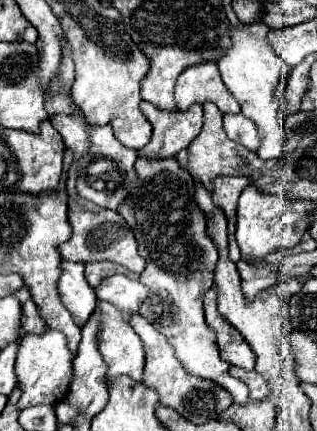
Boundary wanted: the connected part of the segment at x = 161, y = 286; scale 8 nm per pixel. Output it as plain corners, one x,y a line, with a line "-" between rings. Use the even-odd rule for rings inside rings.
139,157
135,171
139,185
119,207
119,213
131,227
139,243
139,253
147,261
141,281
151,289
151,297
141,305
139,315
167,337
187,373
221,385
233,397
233,403
247,405
249,389
229,375
231,365
219,357
215,335
205,325
203,317
203,295
213,285
213,271
219,255
215,243
207,235
203,211
193,199
193,177
179,167
175,157
171,157
171,161
145,161

